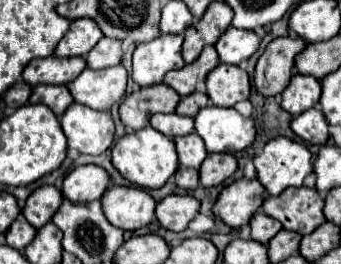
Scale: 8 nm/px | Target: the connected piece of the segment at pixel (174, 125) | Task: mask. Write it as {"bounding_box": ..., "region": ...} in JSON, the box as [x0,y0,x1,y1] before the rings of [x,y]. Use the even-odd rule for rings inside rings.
{"bounding_box":[150,113,194,137],"region":[[[156,113],[150,119],[150,127],[164,133],[166,137],[178,137],[178,135],[186,135],[194,131],[194,119],[180,117],[176,113],[168,113],[168,115]]]}

